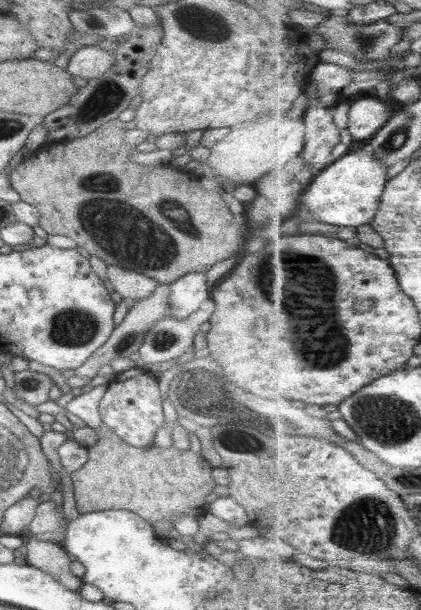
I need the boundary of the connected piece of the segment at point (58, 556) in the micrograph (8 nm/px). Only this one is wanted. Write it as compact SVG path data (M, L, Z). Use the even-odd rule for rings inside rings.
M27 540L24 542L26 564L46 572L70 591L78 591L82 580L70 571L68 552L52 541Z

